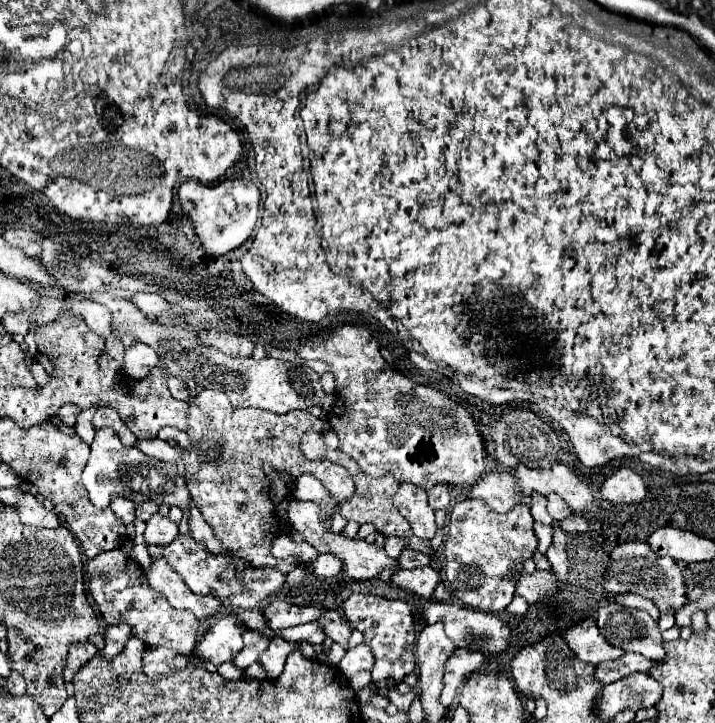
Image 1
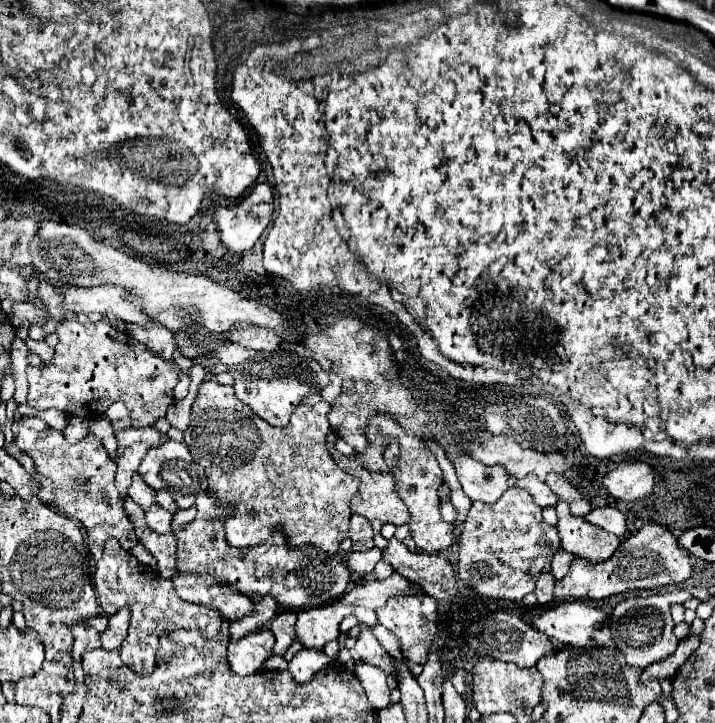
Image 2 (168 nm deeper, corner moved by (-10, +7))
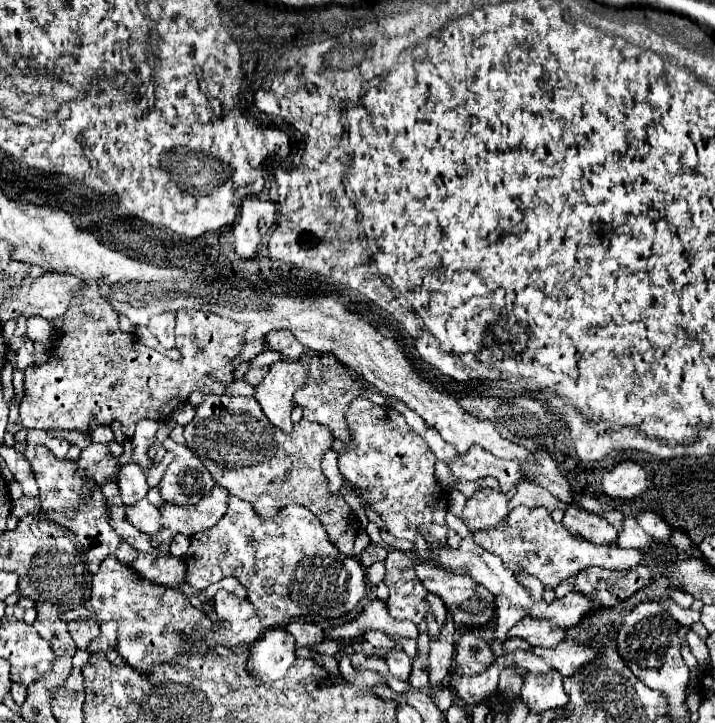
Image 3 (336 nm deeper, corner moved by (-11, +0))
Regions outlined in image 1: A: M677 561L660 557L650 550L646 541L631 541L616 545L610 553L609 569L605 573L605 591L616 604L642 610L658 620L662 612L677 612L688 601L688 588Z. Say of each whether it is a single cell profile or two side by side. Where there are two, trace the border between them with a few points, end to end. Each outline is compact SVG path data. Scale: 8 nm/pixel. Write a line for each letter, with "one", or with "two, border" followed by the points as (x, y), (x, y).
A: two, border (609, 596), (618, 592), (633, 592), (650, 599), (660, 612)

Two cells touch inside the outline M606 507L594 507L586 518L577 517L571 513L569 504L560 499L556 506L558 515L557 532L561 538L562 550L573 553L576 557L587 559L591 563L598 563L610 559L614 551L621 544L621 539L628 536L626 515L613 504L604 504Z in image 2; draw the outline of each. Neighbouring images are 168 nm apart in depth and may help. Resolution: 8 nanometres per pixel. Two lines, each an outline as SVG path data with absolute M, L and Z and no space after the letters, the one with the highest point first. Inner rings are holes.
M560 499L556 506L558 515L557 532L562 550L576 557L598 563L610 559L621 544L621 538L592 525L587 518L571 513L569 504Z
M613 504L604 505L606 507L601 507L601 509L599 506L594 507L586 515L587 521L621 539L626 538L628 536L626 515L619 508L614 508Z

